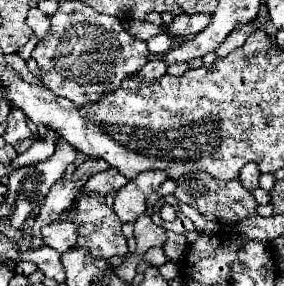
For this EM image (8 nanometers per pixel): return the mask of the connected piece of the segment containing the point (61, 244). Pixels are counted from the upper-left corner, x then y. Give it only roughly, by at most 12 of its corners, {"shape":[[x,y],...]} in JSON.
{"shape":[[69,220],[41,228],[43,246],[63,254],[77,242]]}

